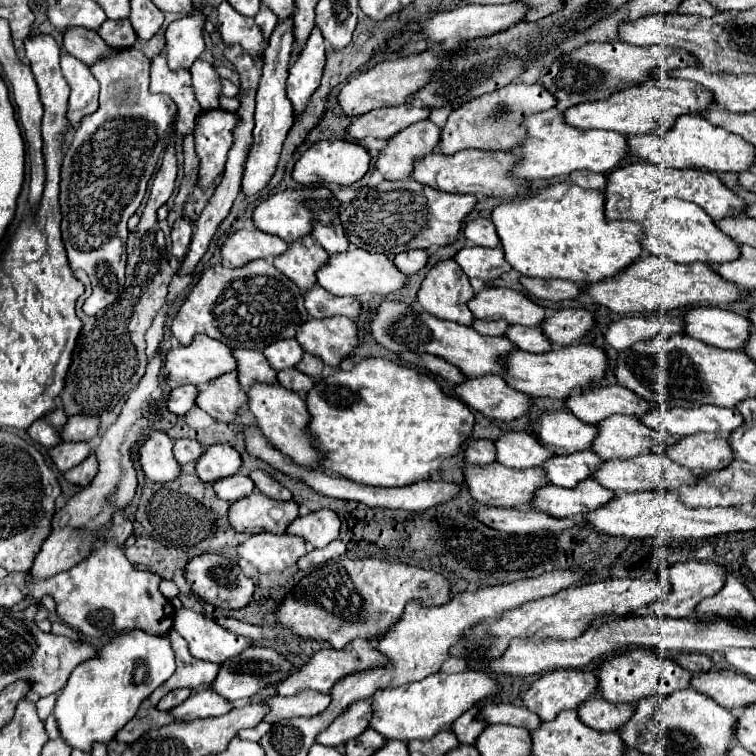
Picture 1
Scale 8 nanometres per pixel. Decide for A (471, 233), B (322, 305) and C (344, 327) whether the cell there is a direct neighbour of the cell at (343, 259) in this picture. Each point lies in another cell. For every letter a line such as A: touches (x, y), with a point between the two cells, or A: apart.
A: apart
B: touches (335, 294)
C: apart

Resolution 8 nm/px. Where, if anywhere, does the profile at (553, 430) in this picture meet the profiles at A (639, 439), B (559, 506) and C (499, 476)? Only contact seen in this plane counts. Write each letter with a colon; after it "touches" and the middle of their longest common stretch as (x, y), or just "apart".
A: touches (594, 437)
B: apart
C: apart

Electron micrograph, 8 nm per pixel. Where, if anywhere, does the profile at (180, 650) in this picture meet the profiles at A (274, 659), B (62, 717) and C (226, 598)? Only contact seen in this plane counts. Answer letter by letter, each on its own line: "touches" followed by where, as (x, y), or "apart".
A: touches (216, 675)
B: touches (171, 674)
C: apart

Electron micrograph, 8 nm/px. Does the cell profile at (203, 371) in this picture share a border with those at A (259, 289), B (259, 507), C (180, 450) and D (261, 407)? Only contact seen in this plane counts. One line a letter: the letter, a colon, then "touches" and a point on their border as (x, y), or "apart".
A: touches (208, 336)
B: apart
C: apart
D: apart

